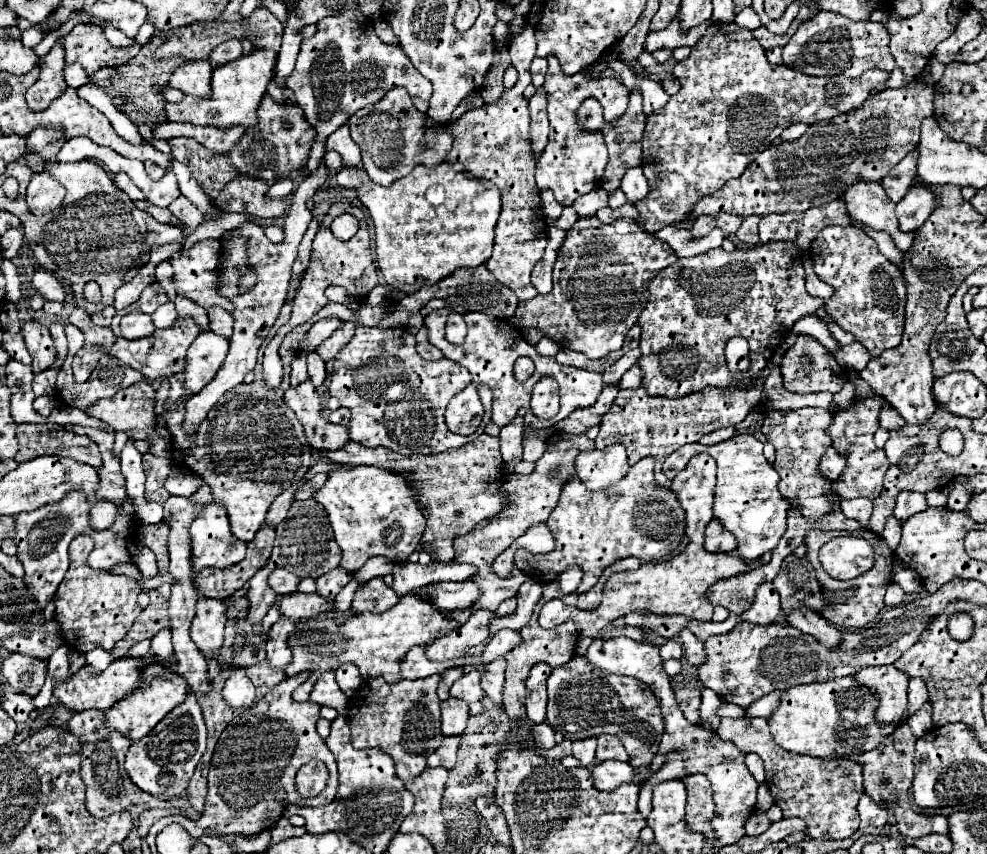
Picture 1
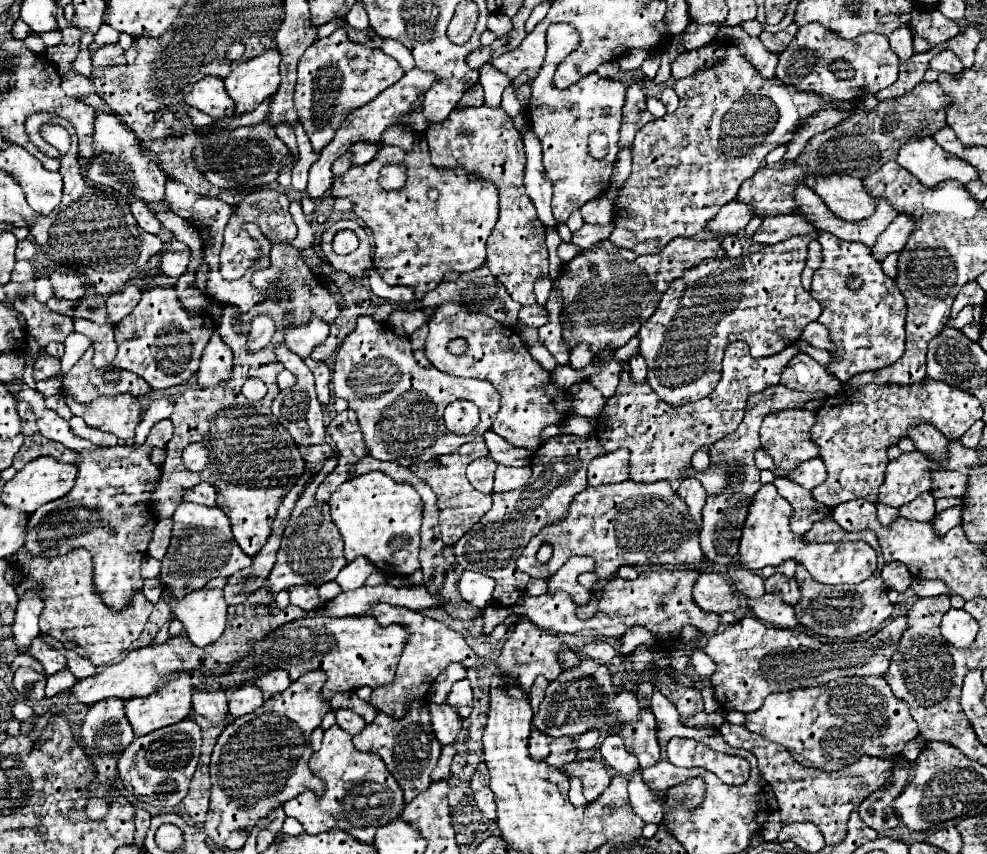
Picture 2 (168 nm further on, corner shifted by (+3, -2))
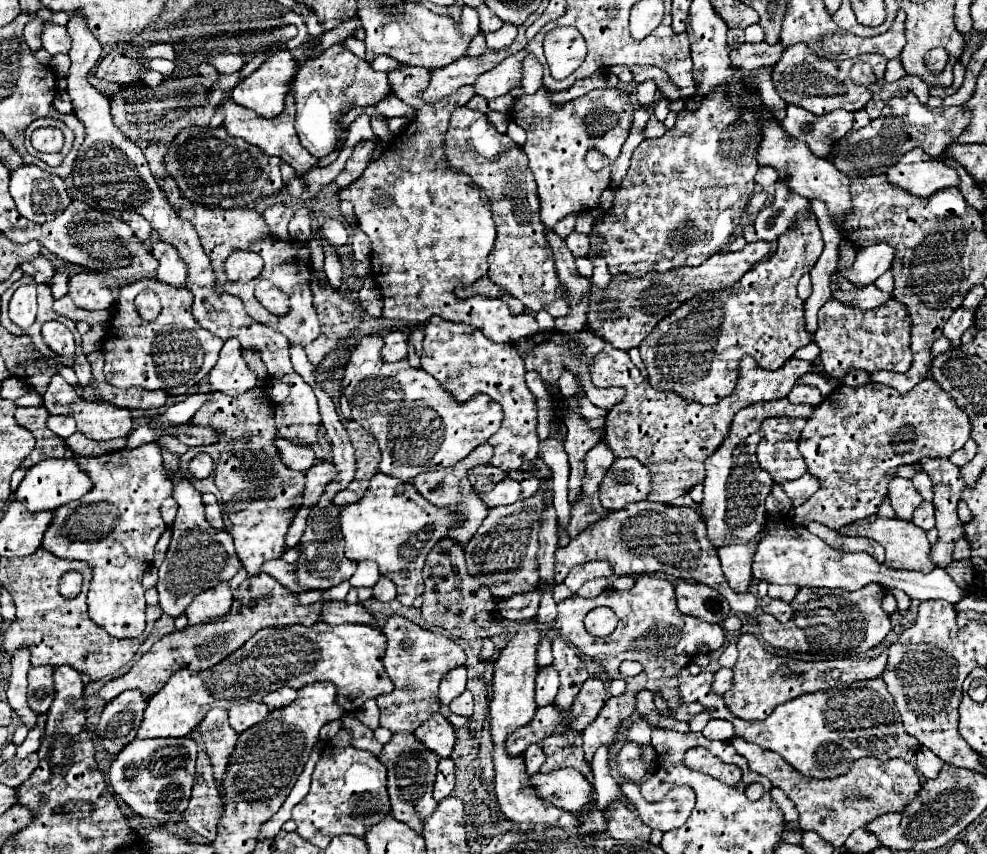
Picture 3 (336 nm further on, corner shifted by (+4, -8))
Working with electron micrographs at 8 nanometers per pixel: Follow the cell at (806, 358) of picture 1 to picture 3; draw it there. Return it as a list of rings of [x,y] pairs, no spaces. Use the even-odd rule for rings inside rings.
[[[793,386],[793,390],[789,392],[789,402],[793,404],[809,404],[809,406],[817,406],[823,402],[823,396],[817,388],[811,388],[811,386]]]

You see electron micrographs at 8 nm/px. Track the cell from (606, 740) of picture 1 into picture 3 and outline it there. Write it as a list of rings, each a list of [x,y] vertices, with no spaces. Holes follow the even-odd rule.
[[[637,742],[625,744],[615,758],[615,766],[623,778],[639,782],[647,772],[645,762],[641,760],[641,746]]]

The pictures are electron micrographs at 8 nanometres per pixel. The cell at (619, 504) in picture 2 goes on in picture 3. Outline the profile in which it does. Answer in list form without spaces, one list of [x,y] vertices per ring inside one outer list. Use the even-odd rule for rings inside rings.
[[[641,502],[627,506],[625,510],[609,512],[607,518],[573,538],[569,546],[557,550],[557,582],[563,582],[563,578],[573,566],[591,560],[607,560],[613,566],[615,576],[649,574],[701,582],[715,588],[731,604],[731,610],[743,614],[753,614],[757,610],[757,598],[753,594],[739,594],[731,590],[727,578],[721,572],[717,548],[707,538],[705,522],[689,508],[669,508],[659,502]]]

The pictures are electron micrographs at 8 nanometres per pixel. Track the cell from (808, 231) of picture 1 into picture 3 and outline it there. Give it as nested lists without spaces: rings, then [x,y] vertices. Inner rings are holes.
[[[759,240],[759,242],[747,244],[739,252],[715,254],[713,258],[703,262],[701,268],[681,266],[667,274],[647,274],[645,278],[611,278],[611,286],[607,290],[593,286],[593,298],[589,300],[589,314],[587,314],[589,330],[593,334],[603,336],[619,350],[631,350],[639,346],[641,340],[667,314],[677,310],[677,306],[681,306],[683,302],[703,292],[719,292],[725,286],[731,288],[735,282],[743,278],[745,272],[751,270],[753,264],[763,260],[769,250],[771,250],[771,244]]]

